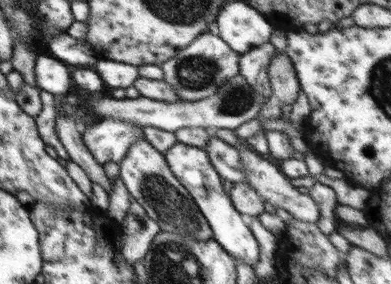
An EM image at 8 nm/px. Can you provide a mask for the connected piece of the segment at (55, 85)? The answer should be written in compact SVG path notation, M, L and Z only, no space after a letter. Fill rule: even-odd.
M40 55L35 61L35 80L38 90L54 96L66 95L72 87L71 73L66 63L48 55Z

